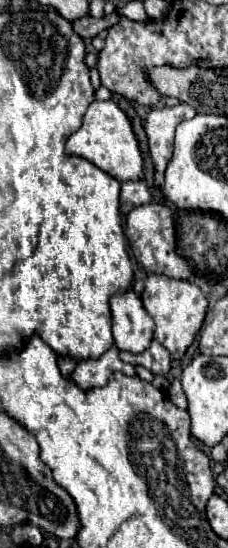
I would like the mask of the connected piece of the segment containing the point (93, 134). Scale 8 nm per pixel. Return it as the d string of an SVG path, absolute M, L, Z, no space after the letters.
M94 100L86 114L84 122L78 132L74 132L66 142L66 154L68 156L82 156L96 164L100 170L110 174L112 178L124 182L124 180L142 180L142 154L136 142L136 136L132 132L128 116L118 108L114 100L98 102Z

